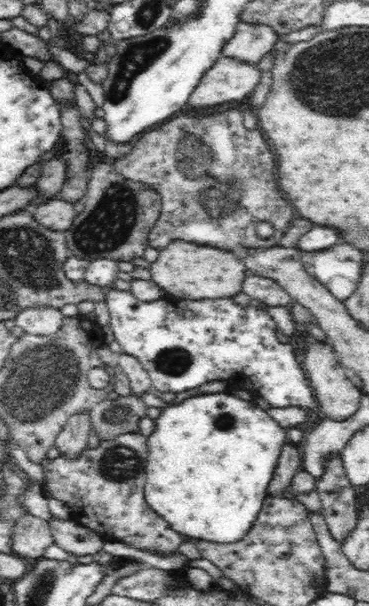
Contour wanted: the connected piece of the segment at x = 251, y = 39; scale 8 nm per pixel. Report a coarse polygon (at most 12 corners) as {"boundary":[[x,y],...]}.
{"boundary":[[240,21],[220,54],[255,66],[272,50],[278,33]]}

